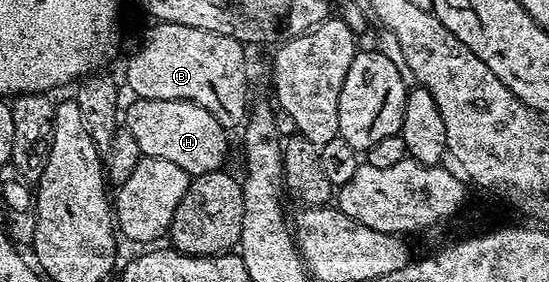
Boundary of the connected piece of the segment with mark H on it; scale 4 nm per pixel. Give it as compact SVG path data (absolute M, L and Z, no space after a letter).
M136 99L131 102L133 105L123 110L122 125L123 128L130 131L130 135L134 135L134 140L138 143L141 154L146 157L157 157L158 159L167 159L170 163L182 167L182 171L186 171L189 178L198 175L206 175L207 173L218 173L225 168L224 160L228 157L228 137L229 130L222 127L222 123L218 123L218 119L214 119L214 115L210 115L210 111L206 111L206 107L198 107L198 103L190 103L189 101L163 101L162 99Z

